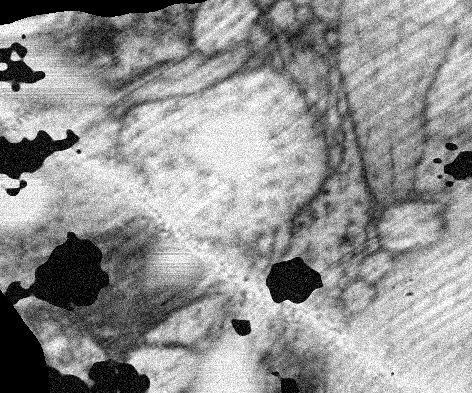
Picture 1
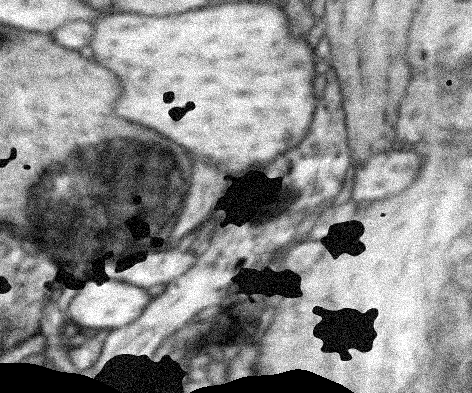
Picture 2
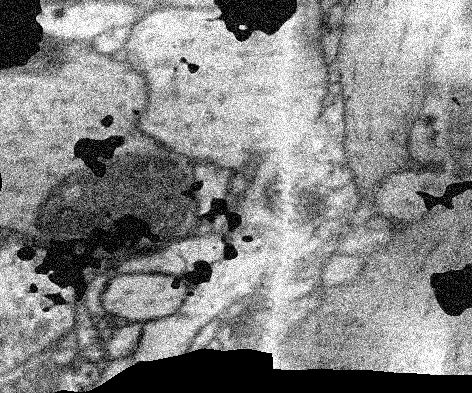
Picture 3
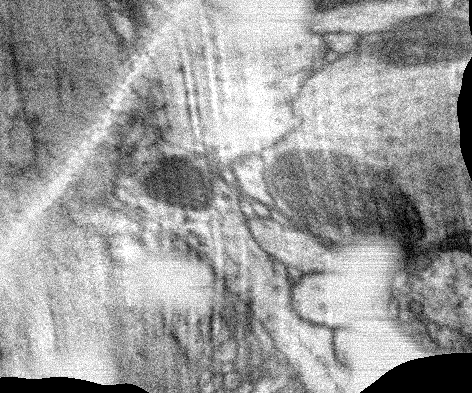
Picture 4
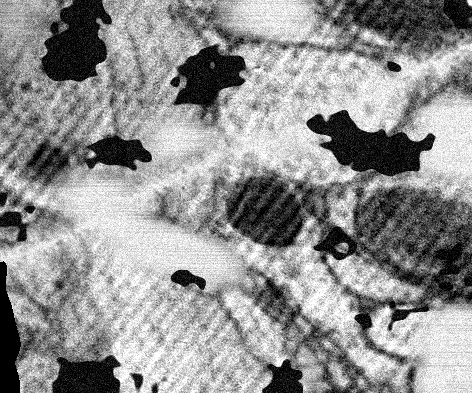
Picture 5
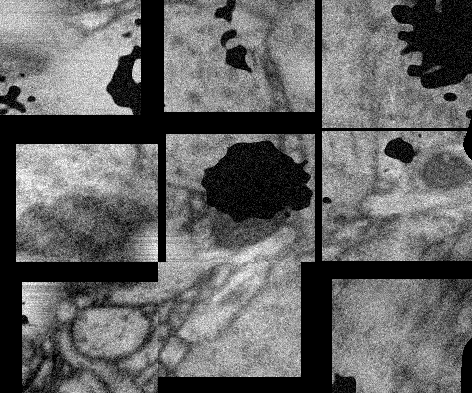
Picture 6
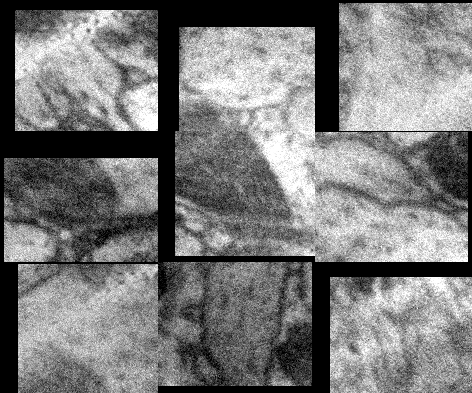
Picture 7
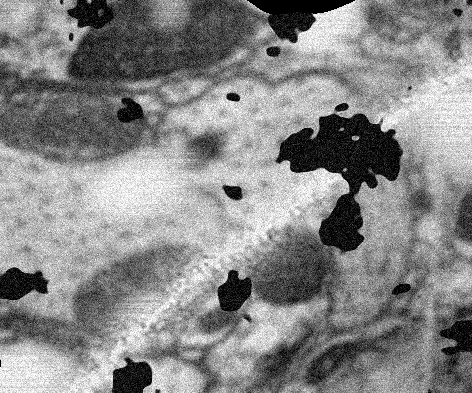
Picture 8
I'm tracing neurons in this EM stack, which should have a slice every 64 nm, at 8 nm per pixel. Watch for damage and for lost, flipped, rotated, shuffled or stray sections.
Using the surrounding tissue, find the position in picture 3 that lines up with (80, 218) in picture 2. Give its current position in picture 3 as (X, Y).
(89, 221)

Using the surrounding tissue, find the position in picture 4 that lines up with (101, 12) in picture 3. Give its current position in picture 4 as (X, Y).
(358, 12)

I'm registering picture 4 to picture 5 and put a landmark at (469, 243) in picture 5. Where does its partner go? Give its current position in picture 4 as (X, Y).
(375, 209)

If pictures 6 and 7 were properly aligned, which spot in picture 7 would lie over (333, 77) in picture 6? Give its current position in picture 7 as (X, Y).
(430, 376)

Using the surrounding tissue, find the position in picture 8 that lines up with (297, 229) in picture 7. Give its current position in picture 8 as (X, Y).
(61, 79)

